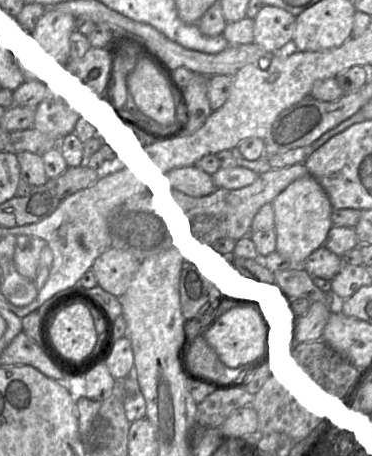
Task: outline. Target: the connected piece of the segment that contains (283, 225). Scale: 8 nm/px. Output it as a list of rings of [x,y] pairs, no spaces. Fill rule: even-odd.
[[[311,176],[301,177],[289,184],[271,203],[274,211],[276,252],[290,263],[290,269],[300,268],[304,260],[323,246],[333,227],[333,207],[321,185]]]

